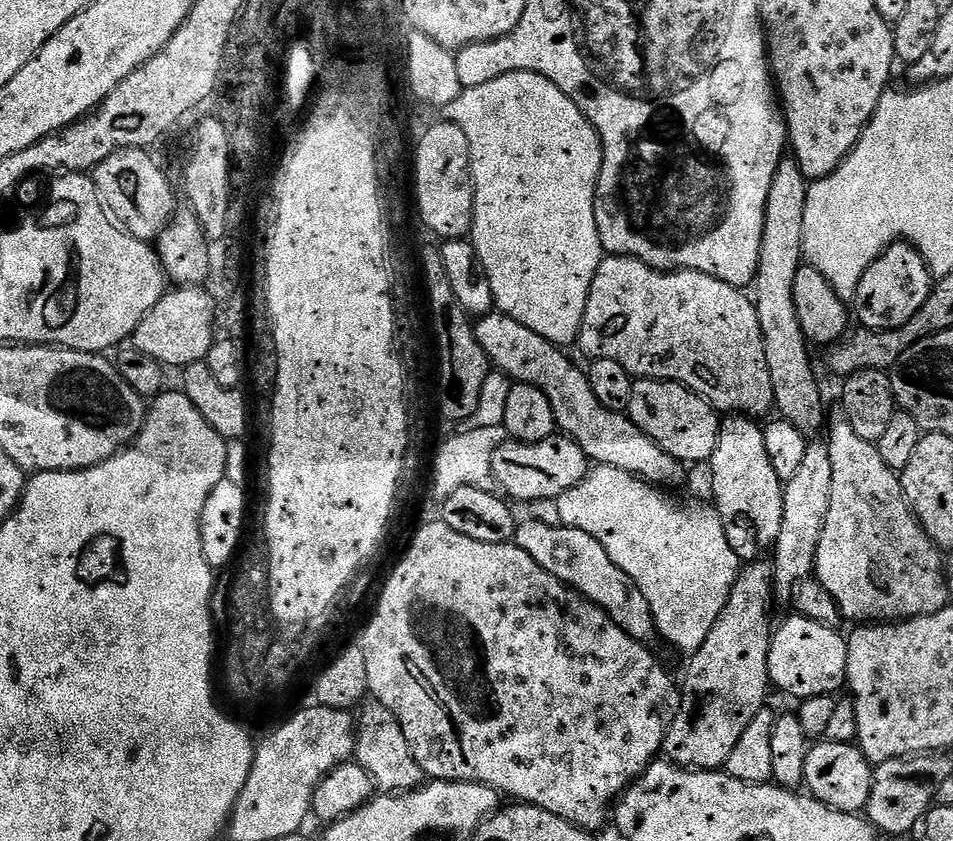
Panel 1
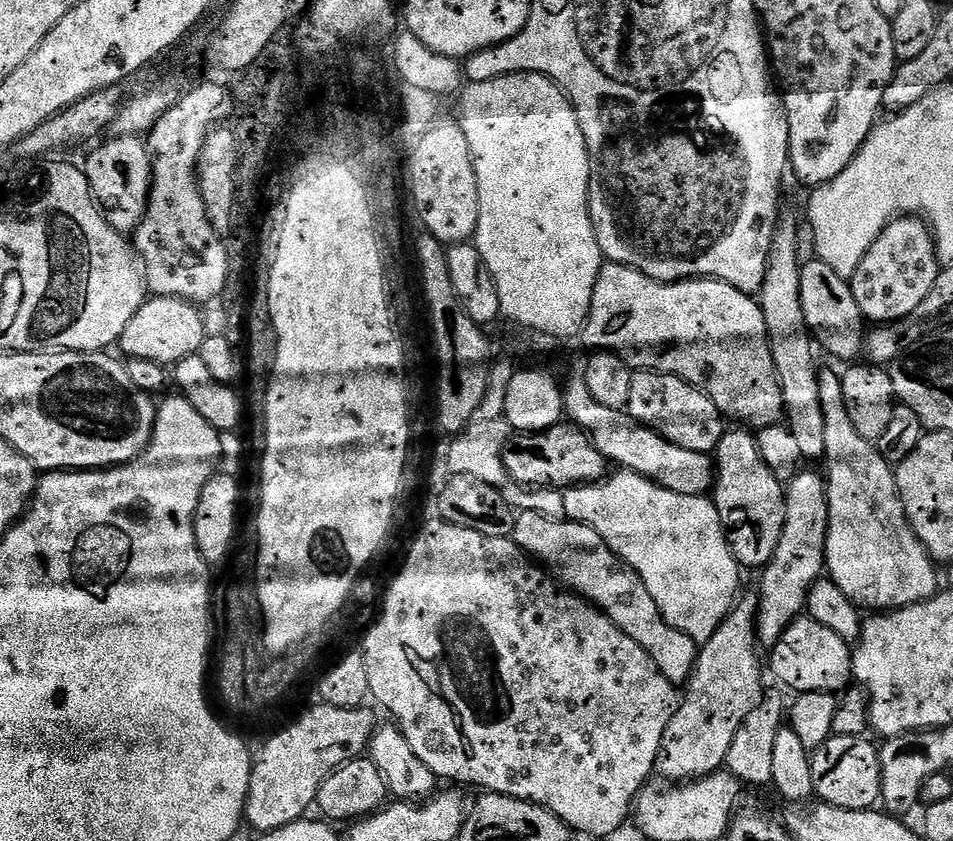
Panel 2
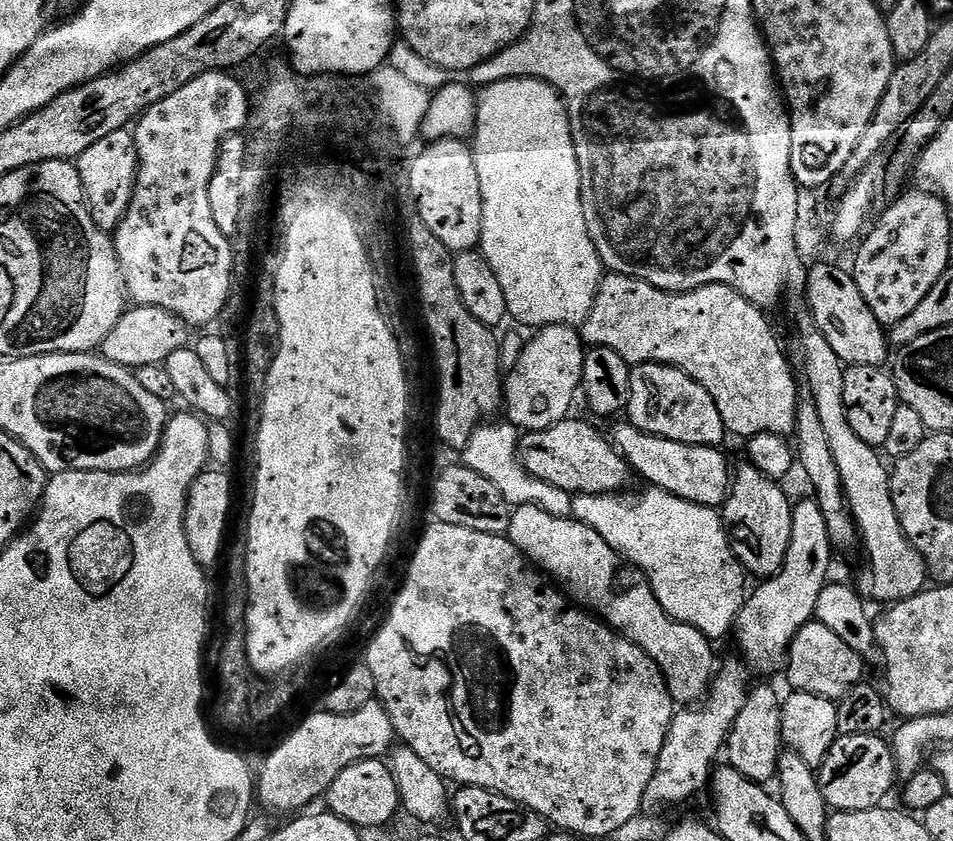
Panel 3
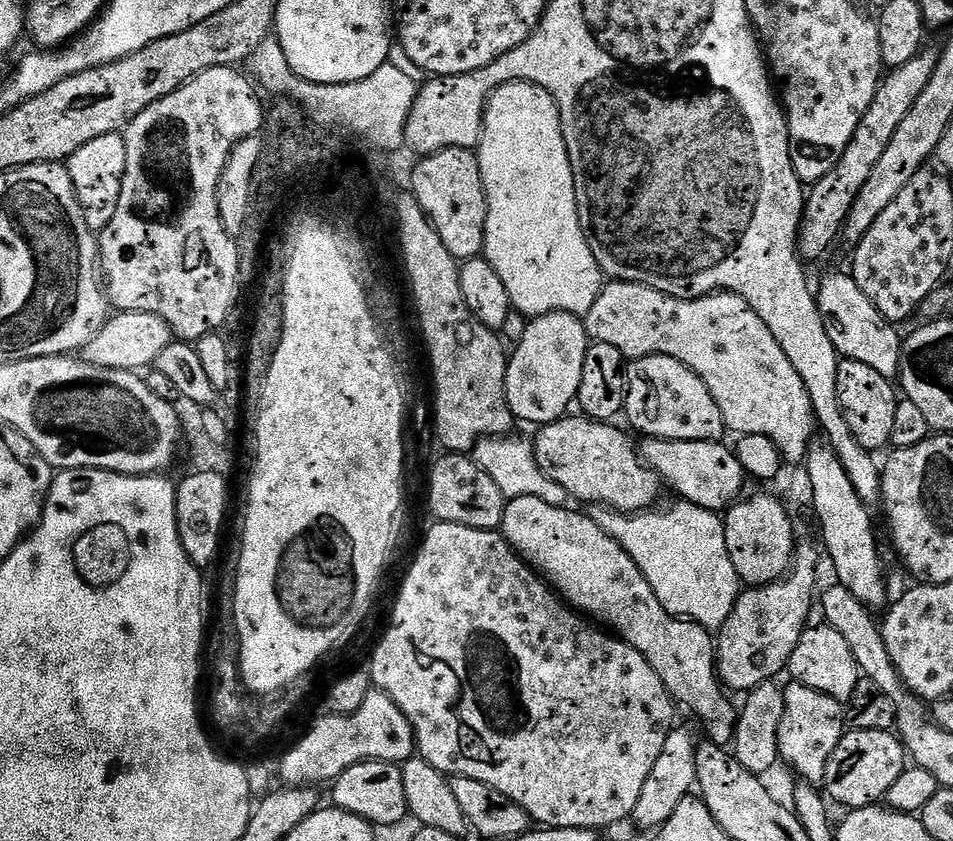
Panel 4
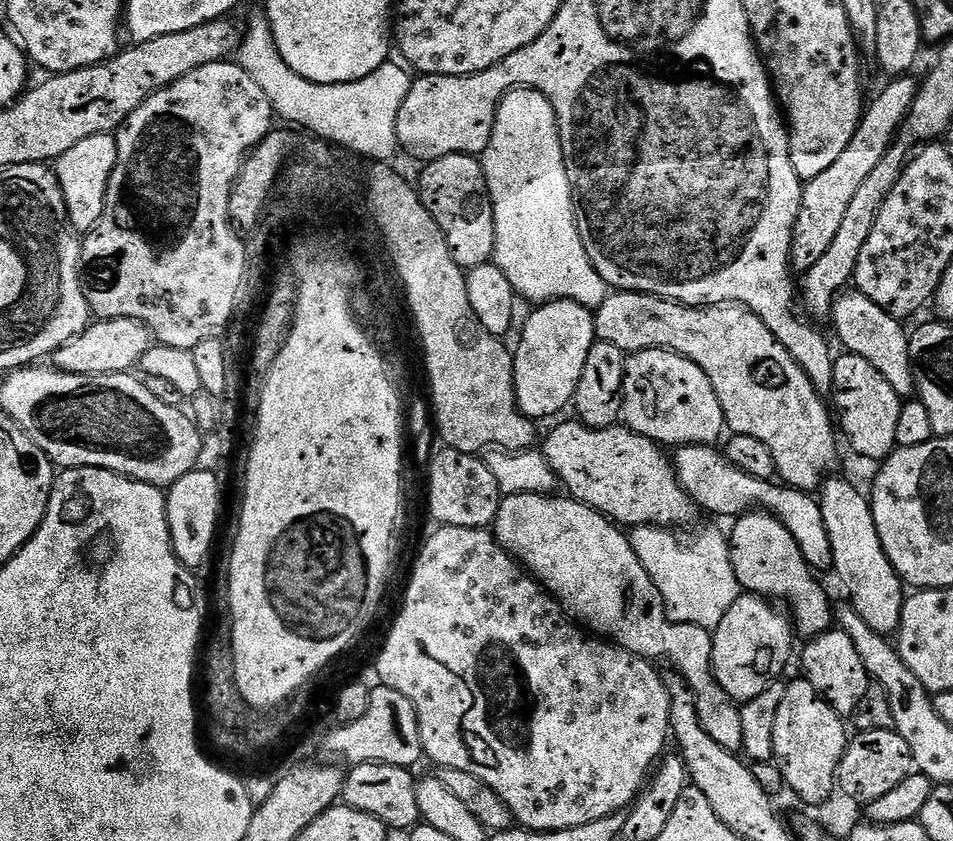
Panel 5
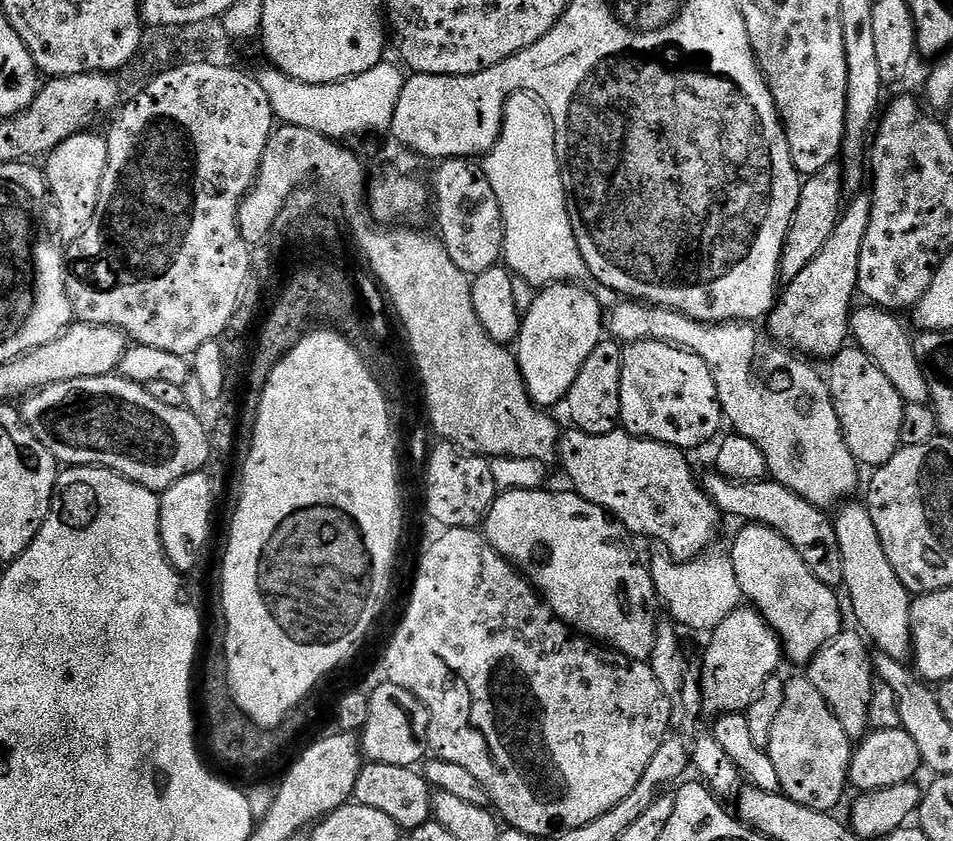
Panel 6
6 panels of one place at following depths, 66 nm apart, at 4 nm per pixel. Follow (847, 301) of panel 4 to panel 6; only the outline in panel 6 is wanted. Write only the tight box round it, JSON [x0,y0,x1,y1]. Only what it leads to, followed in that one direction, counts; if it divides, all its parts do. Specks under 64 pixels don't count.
[850,306,930,404]

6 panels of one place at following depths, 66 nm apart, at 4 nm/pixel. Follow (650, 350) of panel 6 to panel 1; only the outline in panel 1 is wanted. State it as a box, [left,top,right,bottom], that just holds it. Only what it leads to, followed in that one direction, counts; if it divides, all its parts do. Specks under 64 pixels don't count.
[626,379,721,466]

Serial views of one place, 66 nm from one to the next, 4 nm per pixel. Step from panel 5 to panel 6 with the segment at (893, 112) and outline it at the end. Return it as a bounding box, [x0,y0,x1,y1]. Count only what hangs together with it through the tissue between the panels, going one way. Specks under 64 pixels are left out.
[779,163,844,285]

